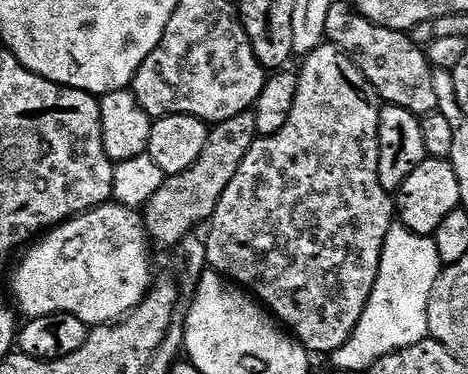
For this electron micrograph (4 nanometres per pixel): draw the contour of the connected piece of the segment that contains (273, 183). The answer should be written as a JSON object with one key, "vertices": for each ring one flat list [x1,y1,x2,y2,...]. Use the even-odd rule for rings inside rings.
{"vertices":[[331,44,319,46,317,50,307,54,303,62,304,67,298,70,298,92,294,96,294,108,290,108,290,116,286,124,282,124,282,128,276,134,257,137,250,152,246,152,246,160,242,160,242,168,238,168,234,180,230,180,226,192,222,192,222,200,218,200,218,208,214,208,211,219,207,223,208,234,206,233,204,247,206,262,211,269,255,295,287,327,291,337,295,338,305,350,313,355,328,356,339,346,346,344,358,320,362,320,362,312,374,292,374,284,378,280,378,268,382,260,382,248,386,244,386,236,392,231,394,225,394,198,389,190,382,188,382,180,378,176,382,103,370,80,366,80,366,76,362,76,358,67,337,46]]}

